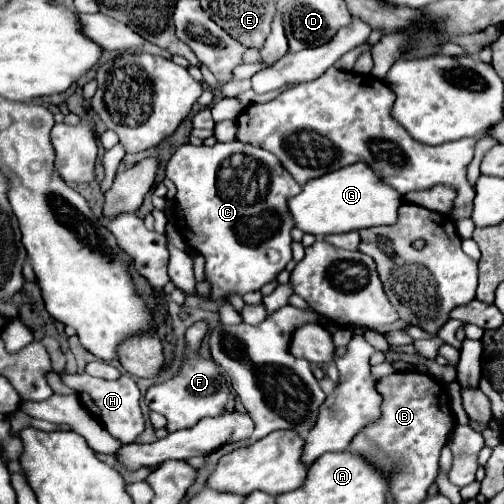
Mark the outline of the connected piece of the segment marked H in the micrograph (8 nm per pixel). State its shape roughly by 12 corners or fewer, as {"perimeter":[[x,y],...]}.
{"perimeter":[[60,374],[118,440],[144,430],[140,392],[124,374]]}

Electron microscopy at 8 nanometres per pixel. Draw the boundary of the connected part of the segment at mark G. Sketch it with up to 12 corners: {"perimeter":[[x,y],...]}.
{"perimeter":[[364,162],[288,200],[316,238],[394,224],[400,194]]}

